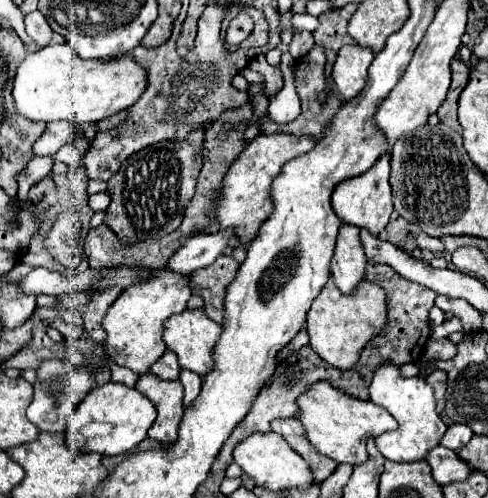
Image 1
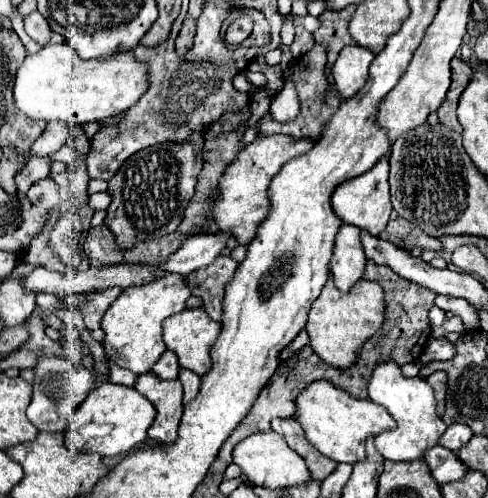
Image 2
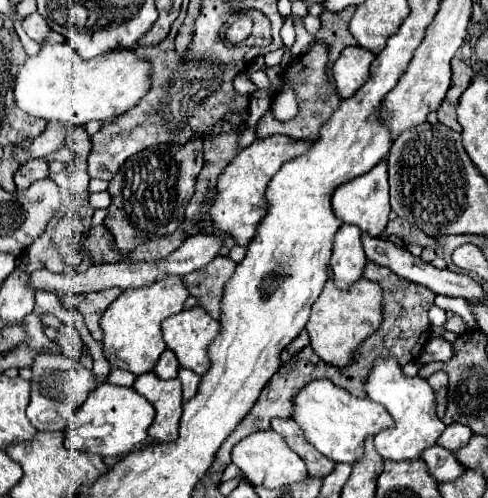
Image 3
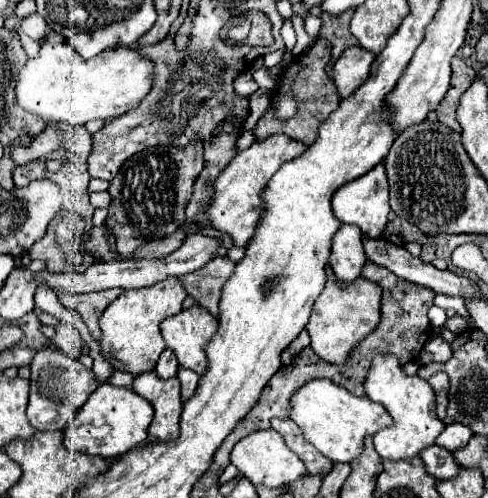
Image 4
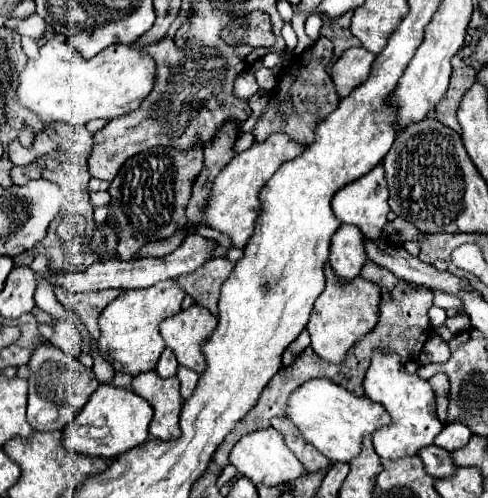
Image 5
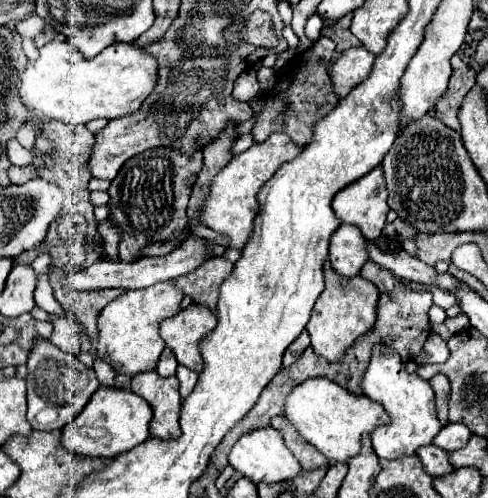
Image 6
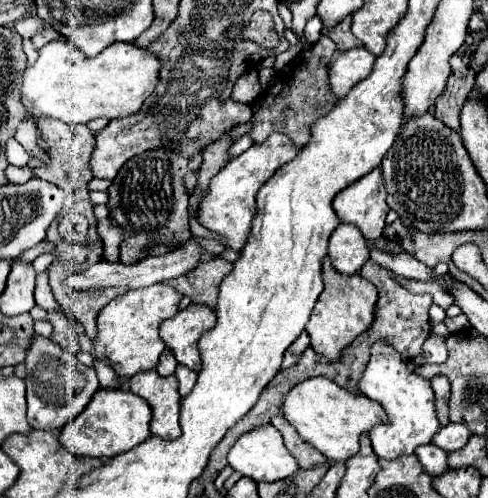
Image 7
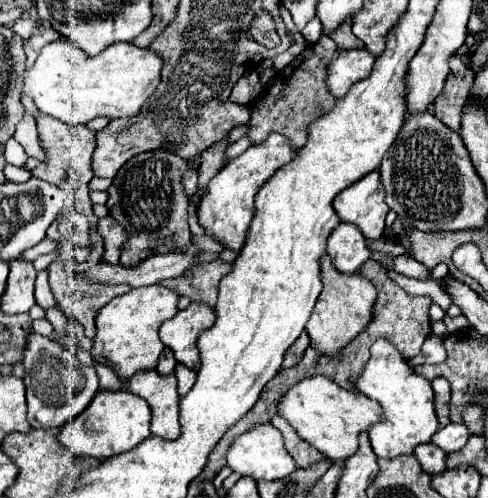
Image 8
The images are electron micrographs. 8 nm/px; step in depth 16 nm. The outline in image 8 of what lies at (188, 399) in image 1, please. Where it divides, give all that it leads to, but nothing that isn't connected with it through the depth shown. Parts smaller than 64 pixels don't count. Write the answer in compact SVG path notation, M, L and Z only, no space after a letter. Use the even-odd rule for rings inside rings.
M178 364L174 374L178 378L178 394L186 396L190 392L190 388L194 386L194 382L196 382L196 372L190 370L190 368L186 368L186 366L182 366L182 364Z

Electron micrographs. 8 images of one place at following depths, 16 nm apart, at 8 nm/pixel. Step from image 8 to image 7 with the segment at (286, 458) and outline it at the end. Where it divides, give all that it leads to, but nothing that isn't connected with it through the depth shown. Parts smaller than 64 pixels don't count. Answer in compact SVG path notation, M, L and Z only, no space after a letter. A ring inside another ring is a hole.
M270 424L268 426L260 426L260 428L254 428L252 432L246 432L242 434L232 450L228 452L228 464L240 472L242 476L248 476L252 478L254 482L276 482L276 480L284 480L284 478L292 478L300 466L296 464L296 458L290 456L288 448L284 448L284 442L282 442L282 436L276 428L272 428Z

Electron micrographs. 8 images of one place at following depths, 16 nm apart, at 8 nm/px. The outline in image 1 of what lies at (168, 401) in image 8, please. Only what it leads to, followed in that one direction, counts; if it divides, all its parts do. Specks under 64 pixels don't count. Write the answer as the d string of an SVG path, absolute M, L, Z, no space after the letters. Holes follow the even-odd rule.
M142 374L140 382L136 384L136 390L148 396L158 412L158 418L148 430L148 436L162 444L174 444L178 440L178 424L184 414L184 406L182 406L184 390L180 380L166 382L160 380L158 376Z

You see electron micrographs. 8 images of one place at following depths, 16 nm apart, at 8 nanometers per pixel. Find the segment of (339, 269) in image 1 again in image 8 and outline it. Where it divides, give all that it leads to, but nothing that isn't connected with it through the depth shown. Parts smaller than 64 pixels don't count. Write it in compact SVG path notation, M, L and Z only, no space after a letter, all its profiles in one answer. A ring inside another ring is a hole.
M340 224L328 238L328 256L338 272L356 274L370 258L368 242L362 232L352 224Z

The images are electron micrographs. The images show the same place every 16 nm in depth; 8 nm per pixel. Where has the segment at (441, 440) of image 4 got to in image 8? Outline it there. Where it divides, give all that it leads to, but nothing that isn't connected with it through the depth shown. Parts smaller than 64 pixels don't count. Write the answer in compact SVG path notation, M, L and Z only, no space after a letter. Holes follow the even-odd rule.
M450 422L448 426L440 428L436 436L432 436L432 442L440 446L444 452L454 452L454 450L460 450L468 442L468 438L470 438L470 432L464 424Z

